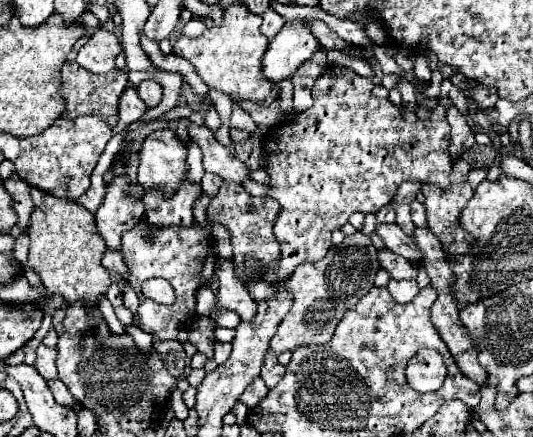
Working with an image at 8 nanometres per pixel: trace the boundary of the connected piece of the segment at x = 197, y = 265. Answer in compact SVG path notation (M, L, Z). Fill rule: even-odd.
M141 221L131 231L127 231L127 235L123 235L121 253L127 265L127 281L139 297L139 309L133 315L133 325L151 333L155 339L161 341L177 339L179 331L187 329L195 319L195 307L197 307L195 295L199 287L203 287L215 273L217 255L213 249L211 231L205 231L205 227L199 225L197 221L191 227L159 227L159 231L151 231L151 227L147 227L147 223ZM153 277L163 277L171 283L175 291L173 305L161 305L143 295L141 291L143 281Z

